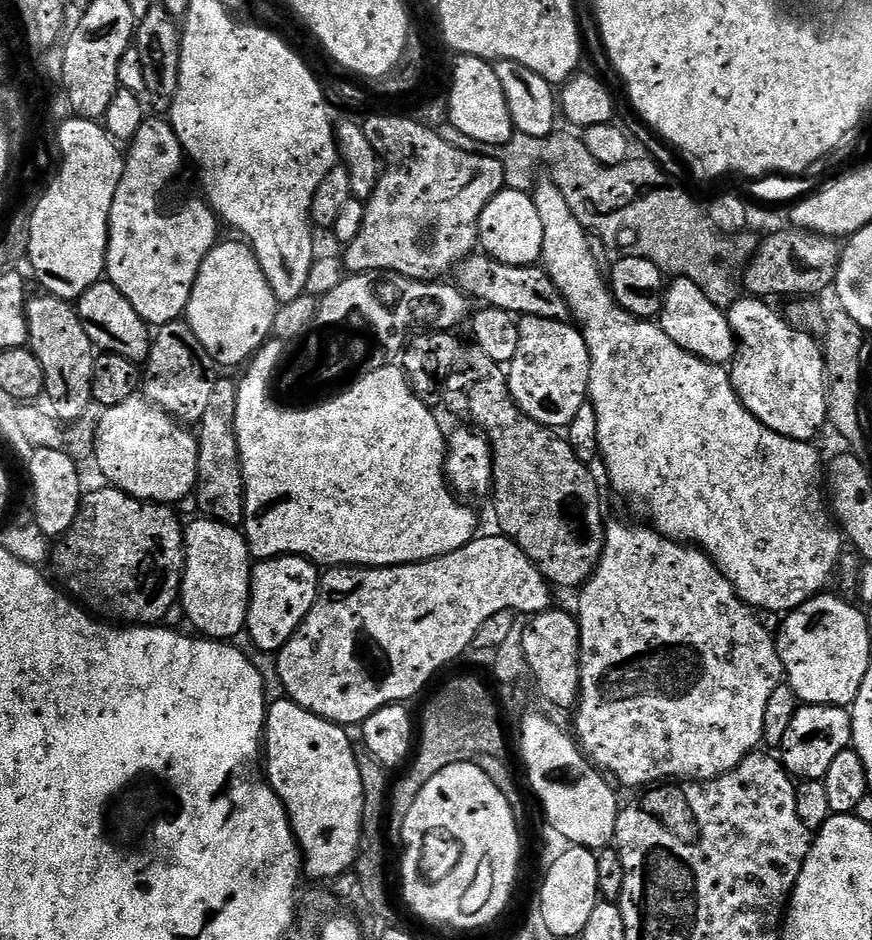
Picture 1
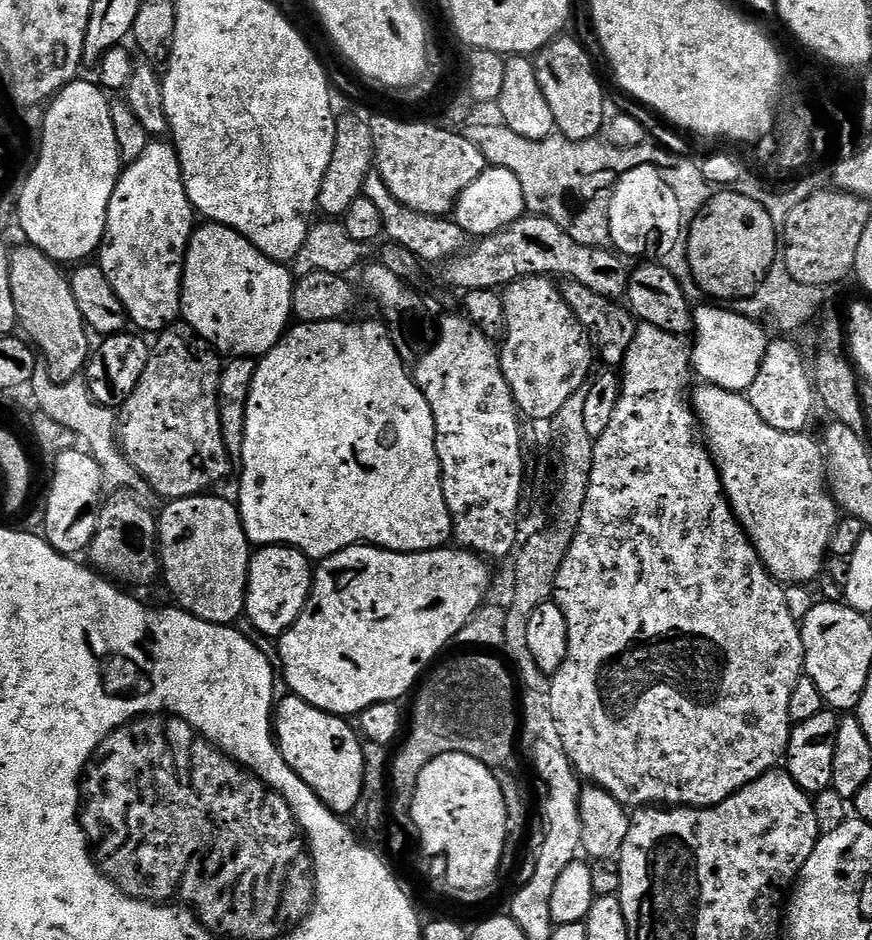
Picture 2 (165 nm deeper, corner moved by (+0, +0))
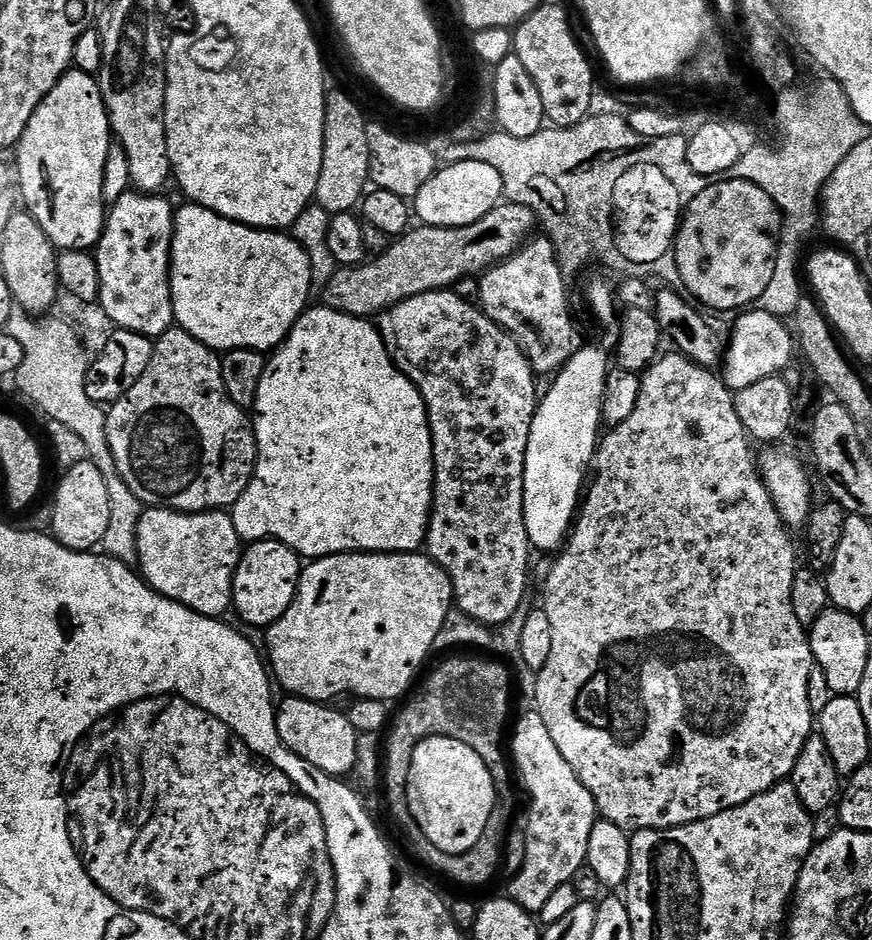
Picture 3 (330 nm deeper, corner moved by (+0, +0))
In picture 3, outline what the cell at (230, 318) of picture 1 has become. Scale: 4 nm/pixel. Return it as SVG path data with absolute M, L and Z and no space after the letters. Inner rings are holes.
M191 202L185 203L185 208L182 207L176 213L176 232L172 236L172 305L174 306L174 314L176 315L175 323L184 331L189 332L191 336L198 342L202 342L207 348L211 348L213 352L217 354L227 354L230 352L262 352L265 354L271 353L273 350L279 349L280 345L288 339L292 329L296 327L297 322L300 321L301 316L304 315L306 309L309 307L310 301L308 299L312 296L312 271L314 271L314 265L312 259L308 254L307 249L300 243L299 239L296 239L292 234L289 234L284 230L269 230L266 228L251 228L245 224L239 224L234 222L230 218L222 218L222 214L214 214L214 210L204 208L200 204L194 204Z

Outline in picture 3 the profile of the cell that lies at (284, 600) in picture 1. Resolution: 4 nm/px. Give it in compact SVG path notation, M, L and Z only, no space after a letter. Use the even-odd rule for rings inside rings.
M257 540L249 543L240 557L232 587L234 612L256 628L276 624L284 615L285 619L293 611L302 587L300 563L302 560L298 553L277 540Z

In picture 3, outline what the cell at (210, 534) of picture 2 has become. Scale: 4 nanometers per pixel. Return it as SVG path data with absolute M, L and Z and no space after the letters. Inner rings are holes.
M149 507L137 528L137 550L143 575L160 595L177 600L203 616L227 617L234 604L232 587L242 555L240 535L227 511L174 512L170 508Z

